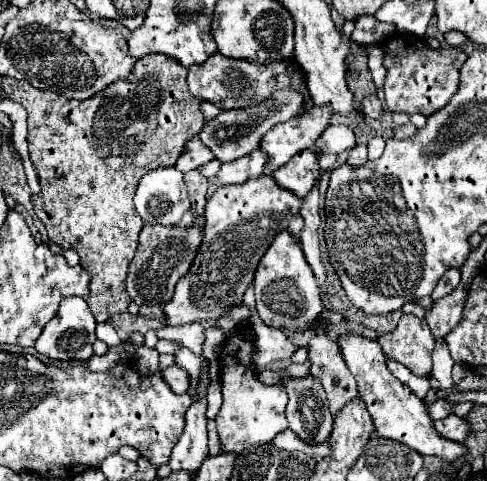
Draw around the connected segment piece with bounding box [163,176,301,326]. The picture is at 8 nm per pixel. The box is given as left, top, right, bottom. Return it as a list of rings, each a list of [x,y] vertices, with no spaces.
[[[259,176],[251,178],[245,184],[239,186],[221,186],[205,206],[205,226],[203,226],[203,240],[197,250],[197,256],[189,268],[189,272],[177,282],[173,298],[163,306],[163,312],[167,316],[167,322],[171,326],[187,324],[187,322],[217,322],[223,318],[233,306],[239,306],[243,302],[245,290],[253,282],[253,274],[257,268],[259,258],[265,254],[269,242],[275,238],[281,230],[291,230],[295,238],[299,238],[301,232],[301,214],[299,214],[301,200],[293,198],[287,190],[281,190],[271,176]]]

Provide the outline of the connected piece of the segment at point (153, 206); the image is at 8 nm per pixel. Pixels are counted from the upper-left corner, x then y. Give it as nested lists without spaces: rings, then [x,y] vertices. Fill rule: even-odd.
[[[171,168],[147,172],[135,194],[137,214],[147,224],[173,226],[189,210],[191,202],[183,182],[183,174]]]

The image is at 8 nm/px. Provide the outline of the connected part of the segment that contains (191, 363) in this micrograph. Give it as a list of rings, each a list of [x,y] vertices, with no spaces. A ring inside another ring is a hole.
[[[181,348],[181,350],[175,354],[175,360],[177,360],[179,366],[183,366],[183,368],[189,372],[189,376],[191,376],[191,388],[189,388],[189,394],[195,396],[197,374],[201,372],[201,362],[199,362],[199,358],[197,358],[193,352],[189,352],[187,348]]]

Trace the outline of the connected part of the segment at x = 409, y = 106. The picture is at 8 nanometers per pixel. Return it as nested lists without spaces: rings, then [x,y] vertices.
[[[397,32],[385,38],[379,46],[383,50],[383,66],[387,68],[385,104],[391,112],[421,112],[425,116],[431,116],[433,112],[441,110],[445,102],[449,102],[449,94],[457,90],[459,70],[467,60],[467,54],[461,48],[447,46],[433,50],[423,38],[409,32]]]

